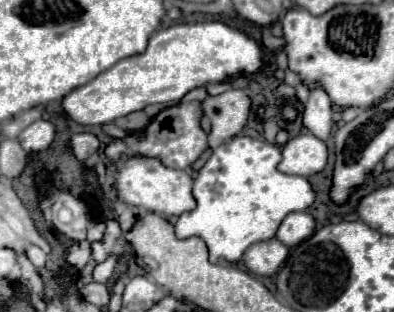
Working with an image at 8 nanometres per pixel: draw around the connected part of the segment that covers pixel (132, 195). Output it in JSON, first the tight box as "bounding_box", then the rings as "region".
{"bounding_box":[117,156,195,216],"region":[[[131,156],[117,166],[117,198],[127,206],[157,212],[163,216],[181,216],[183,212],[195,208],[195,198],[191,196],[191,182],[193,180],[187,172],[169,168],[159,158]]]}

